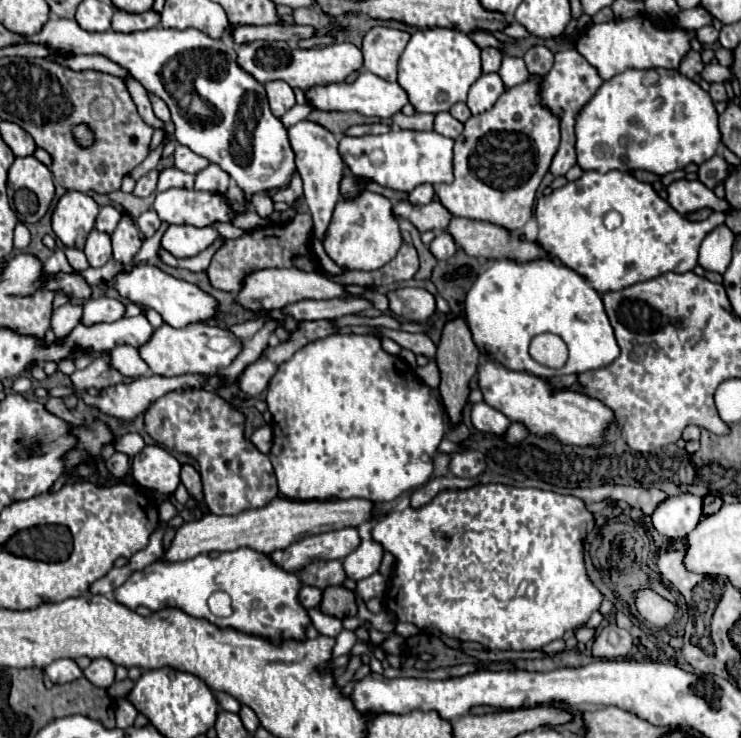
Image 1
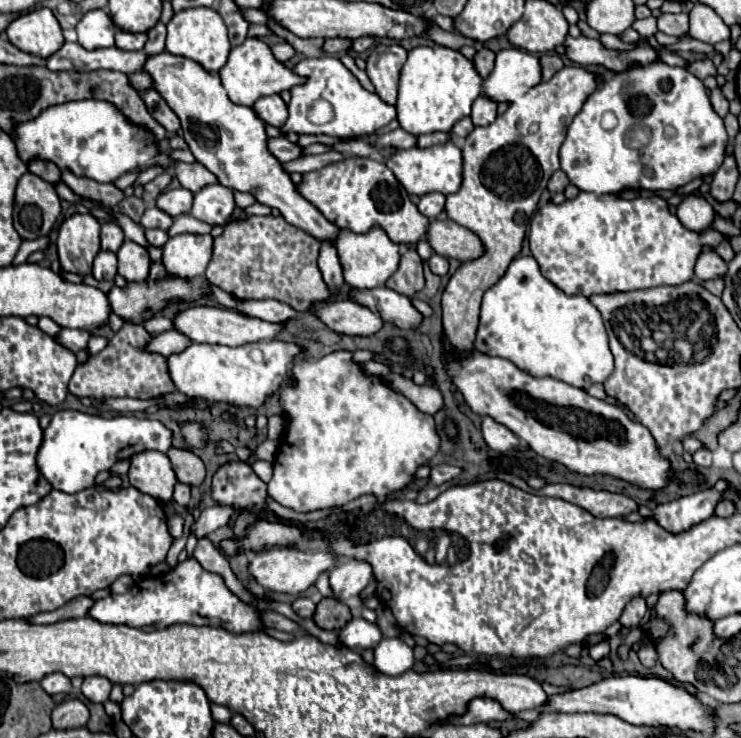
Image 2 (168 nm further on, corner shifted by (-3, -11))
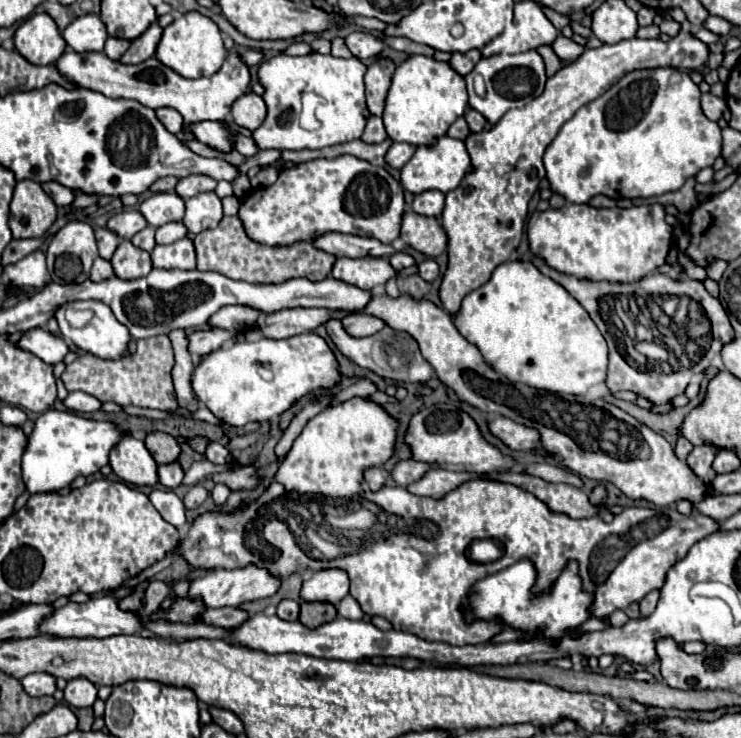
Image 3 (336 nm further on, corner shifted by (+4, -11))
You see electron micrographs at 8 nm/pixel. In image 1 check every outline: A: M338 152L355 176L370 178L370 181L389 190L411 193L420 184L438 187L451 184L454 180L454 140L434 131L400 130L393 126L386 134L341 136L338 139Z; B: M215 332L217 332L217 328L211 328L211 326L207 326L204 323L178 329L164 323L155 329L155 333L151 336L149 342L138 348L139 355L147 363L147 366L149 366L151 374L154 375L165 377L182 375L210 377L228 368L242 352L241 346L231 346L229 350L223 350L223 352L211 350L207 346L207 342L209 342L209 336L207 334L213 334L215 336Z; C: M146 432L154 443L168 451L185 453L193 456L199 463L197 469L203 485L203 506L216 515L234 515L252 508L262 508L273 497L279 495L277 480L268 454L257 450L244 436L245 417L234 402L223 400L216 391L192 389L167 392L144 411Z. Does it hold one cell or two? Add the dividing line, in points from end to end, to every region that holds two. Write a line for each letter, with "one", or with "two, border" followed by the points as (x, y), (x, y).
A: one
B: one
C: one

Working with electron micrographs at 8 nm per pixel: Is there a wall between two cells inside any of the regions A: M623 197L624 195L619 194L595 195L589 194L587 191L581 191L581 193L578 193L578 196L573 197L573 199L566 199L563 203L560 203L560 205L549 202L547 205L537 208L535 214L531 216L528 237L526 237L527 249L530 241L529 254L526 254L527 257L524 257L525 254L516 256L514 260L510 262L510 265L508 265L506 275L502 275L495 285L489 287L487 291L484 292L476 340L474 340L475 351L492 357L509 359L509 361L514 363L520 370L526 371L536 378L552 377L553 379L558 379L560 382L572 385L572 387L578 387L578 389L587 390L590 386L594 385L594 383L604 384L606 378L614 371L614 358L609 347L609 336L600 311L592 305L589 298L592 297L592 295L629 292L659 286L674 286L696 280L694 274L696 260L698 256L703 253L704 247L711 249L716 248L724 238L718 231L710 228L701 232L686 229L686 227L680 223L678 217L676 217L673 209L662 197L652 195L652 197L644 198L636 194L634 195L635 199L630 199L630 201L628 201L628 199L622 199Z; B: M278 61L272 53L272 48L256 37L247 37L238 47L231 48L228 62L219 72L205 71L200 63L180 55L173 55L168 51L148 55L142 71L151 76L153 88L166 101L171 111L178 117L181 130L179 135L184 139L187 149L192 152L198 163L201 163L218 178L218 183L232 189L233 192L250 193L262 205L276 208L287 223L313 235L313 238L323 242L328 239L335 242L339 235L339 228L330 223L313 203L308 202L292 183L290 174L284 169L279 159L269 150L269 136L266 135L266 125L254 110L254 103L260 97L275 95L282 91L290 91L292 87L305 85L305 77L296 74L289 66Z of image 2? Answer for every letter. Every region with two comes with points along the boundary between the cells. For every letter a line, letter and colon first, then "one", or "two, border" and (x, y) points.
A: two, border (528, 254), (535, 260), (540, 272), (567, 294), (580, 294), (588, 298)
B: two, border (219, 72), (224, 92), (234, 102), (253, 106)

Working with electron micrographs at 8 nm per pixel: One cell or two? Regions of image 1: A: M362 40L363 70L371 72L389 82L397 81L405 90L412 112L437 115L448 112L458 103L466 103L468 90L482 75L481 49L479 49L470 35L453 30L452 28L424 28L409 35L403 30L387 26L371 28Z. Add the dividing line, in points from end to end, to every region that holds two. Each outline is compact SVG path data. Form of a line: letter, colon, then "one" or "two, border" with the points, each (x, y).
A: two, border (410, 35), (408, 42), (398, 57), (397, 80)

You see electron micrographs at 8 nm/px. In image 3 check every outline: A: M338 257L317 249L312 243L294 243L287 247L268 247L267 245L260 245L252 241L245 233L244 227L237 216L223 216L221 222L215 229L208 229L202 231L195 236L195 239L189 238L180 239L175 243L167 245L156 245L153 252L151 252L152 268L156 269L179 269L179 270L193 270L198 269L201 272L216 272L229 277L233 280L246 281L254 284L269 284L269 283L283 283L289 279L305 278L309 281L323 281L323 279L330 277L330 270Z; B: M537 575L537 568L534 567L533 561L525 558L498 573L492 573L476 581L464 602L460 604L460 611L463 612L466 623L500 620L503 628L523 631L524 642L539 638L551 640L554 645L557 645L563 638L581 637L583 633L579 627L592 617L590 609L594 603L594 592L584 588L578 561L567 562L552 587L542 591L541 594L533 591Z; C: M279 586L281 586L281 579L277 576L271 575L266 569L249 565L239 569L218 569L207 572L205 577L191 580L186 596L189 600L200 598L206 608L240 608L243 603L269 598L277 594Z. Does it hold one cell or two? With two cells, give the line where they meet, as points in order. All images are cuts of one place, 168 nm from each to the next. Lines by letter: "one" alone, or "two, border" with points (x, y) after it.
A: two, border (193, 240), (195, 254), (196, 267)
B: one
C: one

